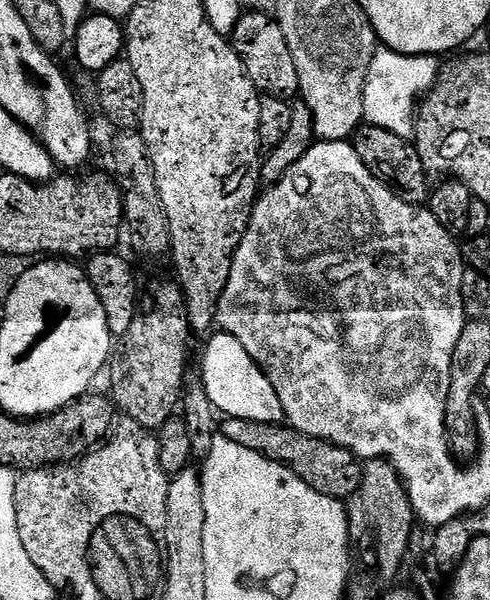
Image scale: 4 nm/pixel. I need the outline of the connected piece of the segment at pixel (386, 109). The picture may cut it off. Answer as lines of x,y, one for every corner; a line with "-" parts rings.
387,47
377,48
366,75
364,92
364,120
374,127
394,131
394,135
411,138
416,131
416,110
422,98
432,90
440,76
441,62
435,56
415,57
409,53
395,53

